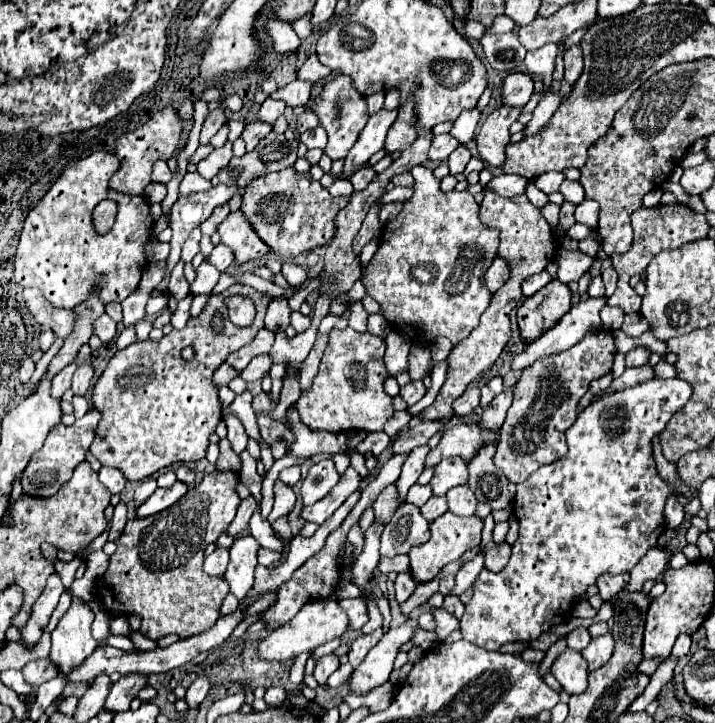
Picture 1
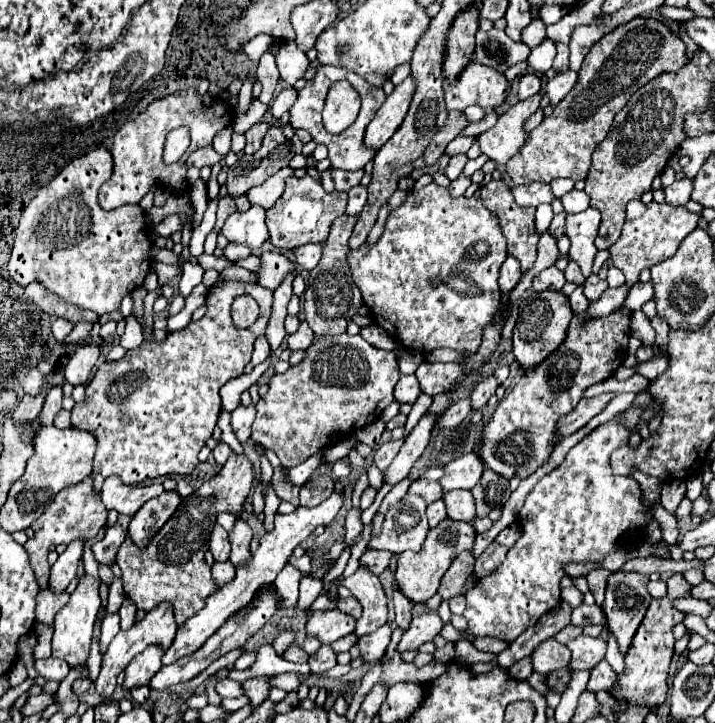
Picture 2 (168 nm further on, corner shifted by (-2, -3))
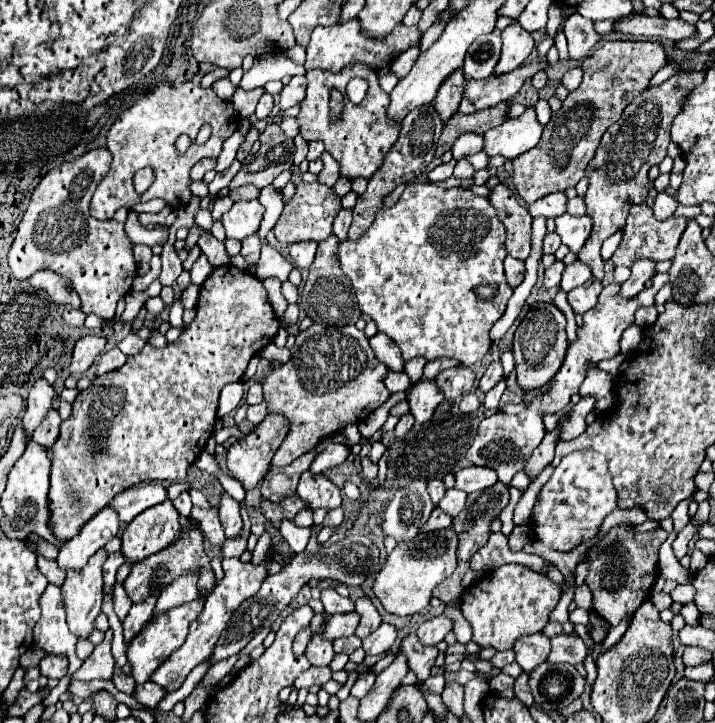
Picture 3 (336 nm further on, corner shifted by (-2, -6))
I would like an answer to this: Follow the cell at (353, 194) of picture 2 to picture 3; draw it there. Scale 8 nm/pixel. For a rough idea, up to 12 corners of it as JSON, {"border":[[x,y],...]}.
{"border":[[341,208],[335,222],[333,234],[339,240],[347,240],[353,210]]}

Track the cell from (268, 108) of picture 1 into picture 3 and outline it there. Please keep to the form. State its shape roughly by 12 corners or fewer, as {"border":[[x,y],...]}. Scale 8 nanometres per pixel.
{"border":[[293,76],[279,96],[279,110],[305,98],[305,76]]}

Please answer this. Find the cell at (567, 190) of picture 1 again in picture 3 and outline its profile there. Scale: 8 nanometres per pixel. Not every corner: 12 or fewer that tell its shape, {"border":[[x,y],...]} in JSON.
{"border":[[581,196],[567,200],[571,216],[585,214],[585,200]]}

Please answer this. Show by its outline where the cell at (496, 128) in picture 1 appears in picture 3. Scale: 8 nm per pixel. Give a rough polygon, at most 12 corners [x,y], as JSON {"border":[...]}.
{"border":[[529,106],[519,118],[487,130],[487,156],[517,158],[541,138]]}

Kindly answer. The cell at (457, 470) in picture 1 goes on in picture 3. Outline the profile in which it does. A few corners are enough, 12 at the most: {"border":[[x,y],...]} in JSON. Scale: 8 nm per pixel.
{"border":[[485,466],[455,472],[455,486],[467,494],[497,482],[497,474]]}

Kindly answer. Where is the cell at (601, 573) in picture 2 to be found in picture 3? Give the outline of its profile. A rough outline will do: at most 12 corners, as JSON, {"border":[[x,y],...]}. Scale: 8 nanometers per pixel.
{"border":[[587,584],[577,586],[575,602],[593,612],[593,594]]}

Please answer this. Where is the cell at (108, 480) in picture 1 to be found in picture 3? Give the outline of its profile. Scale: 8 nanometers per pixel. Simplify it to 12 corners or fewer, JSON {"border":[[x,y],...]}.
{"border":[[161,484],[119,492],[109,506],[131,522],[167,500]]}

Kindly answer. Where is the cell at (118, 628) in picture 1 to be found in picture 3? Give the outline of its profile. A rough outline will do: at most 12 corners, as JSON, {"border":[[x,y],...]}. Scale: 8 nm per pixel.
{"border":[[113,630],[95,646],[93,654],[71,677],[75,680],[111,680]]}

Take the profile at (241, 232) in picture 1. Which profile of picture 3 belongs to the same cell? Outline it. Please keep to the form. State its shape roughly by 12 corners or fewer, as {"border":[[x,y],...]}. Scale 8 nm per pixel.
{"border":[[235,202],[223,216],[227,238],[257,234],[263,206]]}

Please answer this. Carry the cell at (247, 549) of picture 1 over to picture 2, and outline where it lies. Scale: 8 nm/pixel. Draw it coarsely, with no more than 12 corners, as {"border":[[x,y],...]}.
{"border":[[237,515],[229,533],[233,565],[245,563],[249,543],[253,537],[251,527]]}

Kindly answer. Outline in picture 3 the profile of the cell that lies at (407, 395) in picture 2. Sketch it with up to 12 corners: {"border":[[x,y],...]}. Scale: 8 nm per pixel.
{"border":[[391,372],[385,378],[389,392],[409,390],[411,380],[405,372]]}

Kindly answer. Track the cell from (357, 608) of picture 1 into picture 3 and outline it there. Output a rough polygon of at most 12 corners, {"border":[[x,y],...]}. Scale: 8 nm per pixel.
{"border":[[335,588],[321,592],[327,614],[347,614],[355,610],[351,598],[343,598]]}

